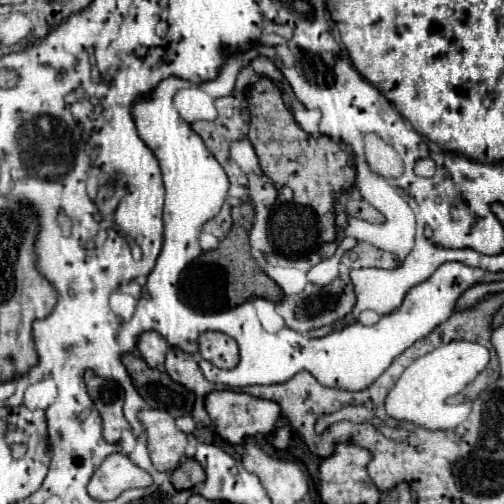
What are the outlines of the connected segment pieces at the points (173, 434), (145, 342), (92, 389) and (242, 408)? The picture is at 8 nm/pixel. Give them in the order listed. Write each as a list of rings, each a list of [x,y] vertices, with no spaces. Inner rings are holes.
[[[142,409],[138,421],[146,431],[146,445],[158,471],[174,471],[184,459],[186,435],[176,429],[174,417],[160,409]]]
[[[144,331],[140,337],[138,337],[138,345],[136,349],[140,351],[142,359],[156,367],[156,365],[162,365],[164,363],[164,357],[166,357],[166,351],[168,351],[168,343],[164,341],[164,337],[156,331]]]
[[[86,371],[84,381],[86,381],[88,395],[94,401],[104,421],[104,429],[102,429],[104,441],[118,443],[122,437],[122,431],[130,429],[128,421],[122,415],[122,403],[124,403],[122,387],[112,379],[102,379],[94,375],[92,371]]]
[[[212,391],[206,395],[204,399],[204,405],[206,405],[206,411],[214,423],[214,429],[216,433],[236,445],[236,443],[242,443],[242,439],[246,435],[256,435],[256,433],[262,433],[262,435],[268,435],[276,429],[276,423],[280,421],[280,407],[278,403],[274,401],[268,401],[268,399],[258,399],[258,397],[250,397],[246,393],[236,393],[236,391]]]

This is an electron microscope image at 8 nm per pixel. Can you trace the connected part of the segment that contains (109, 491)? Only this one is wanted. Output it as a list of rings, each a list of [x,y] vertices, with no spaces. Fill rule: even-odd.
[[[112,453],[94,471],[88,483],[88,495],[96,501],[112,501],[128,489],[148,485],[152,485],[152,477],[146,471],[136,467],[126,455]]]

